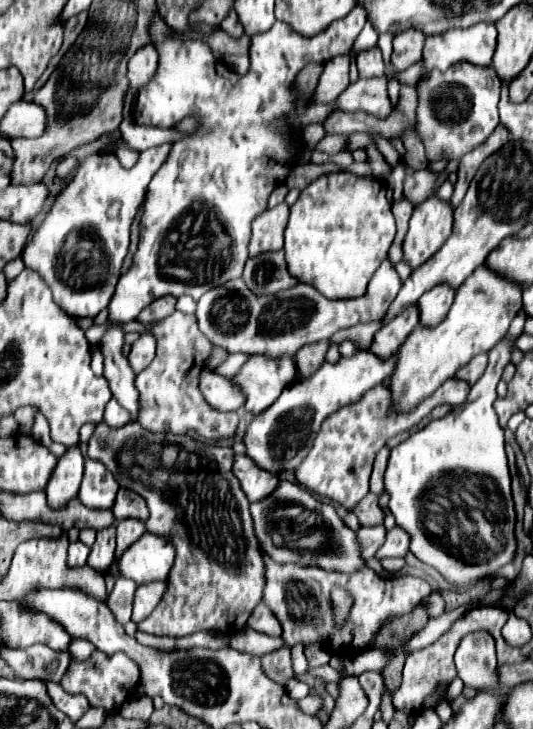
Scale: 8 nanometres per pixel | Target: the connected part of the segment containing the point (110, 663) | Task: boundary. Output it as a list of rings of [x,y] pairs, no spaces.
[[[96,651],[86,661],[78,661],[78,659],[72,657],[70,665],[68,665],[68,669],[66,669],[66,673],[64,673],[62,681],[60,681],[60,685],[68,693],[82,693],[82,695],[86,695],[90,707],[100,707],[106,713],[114,713],[114,711],[120,709],[120,705],[140,685],[140,675],[138,675],[138,665],[130,657],[126,657],[124,653],[106,655],[102,651]]]

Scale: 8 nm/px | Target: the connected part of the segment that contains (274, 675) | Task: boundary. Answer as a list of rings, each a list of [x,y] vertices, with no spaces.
[[[288,647],[270,651],[270,653],[262,655],[260,661],[262,661],[264,673],[266,673],[272,681],[276,681],[276,683],[280,683],[280,685],[286,685],[288,679],[294,677],[294,669],[292,669],[290,649],[288,649]]]

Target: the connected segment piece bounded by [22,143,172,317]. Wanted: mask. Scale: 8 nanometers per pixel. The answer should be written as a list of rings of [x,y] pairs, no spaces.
[[[170,143],[146,149],[140,153],[140,159],[134,167],[126,169],[118,163],[116,155],[92,155],[80,163],[80,167],[74,171],[70,183],[64,187],[64,191],[58,195],[54,207],[46,215],[44,223],[30,235],[24,251],[22,261],[28,269],[34,269],[42,275],[46,285],[50,287],[54,295],[54,303],[58,303],[66,313],[76,317],[96,317],[102,309],[108,307],[110,297],[114,293],[114,287],[120,277],[122,261],[128,253],[130,245],[130,225],[132,219],[144,201],[148,183],[152,181],[158,167],[164,163],[170,151]]]

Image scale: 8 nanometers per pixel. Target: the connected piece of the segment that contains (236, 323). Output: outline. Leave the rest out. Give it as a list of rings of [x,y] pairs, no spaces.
[[[388,257],[382,261],[378,271],[374,271],[366,295],[358,299],[326,299],[306,283],[298,283],[296,287],[276,295],[256,297],[242,279],[234,279],[204,293],[198,301],[196,317],[200,331],[228,353],[264,353],[270,357],[282,357],[294,355],[300,347],[318,339],[328,339],[344,327],[382,319],[400,285],[400,275]]]

